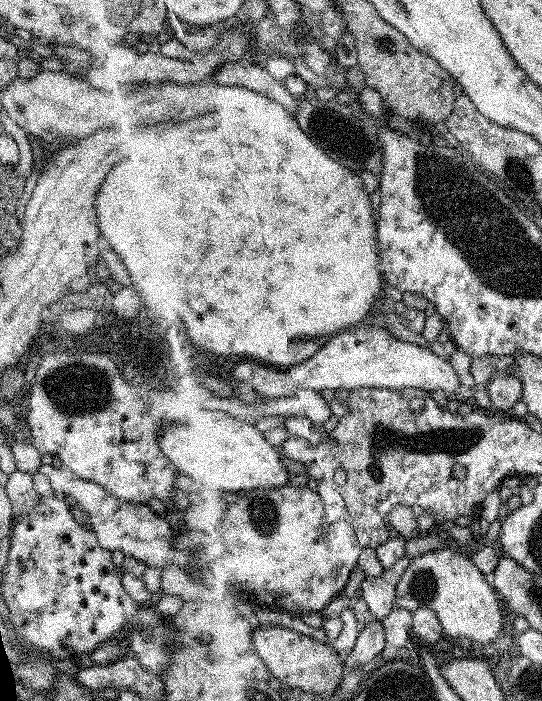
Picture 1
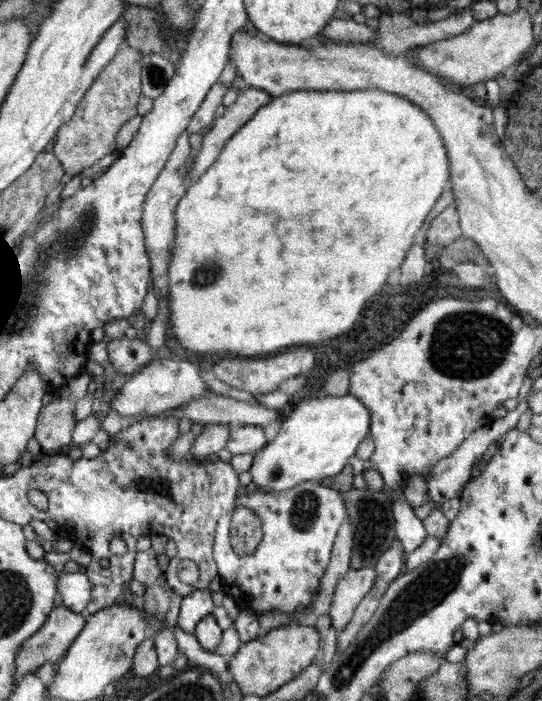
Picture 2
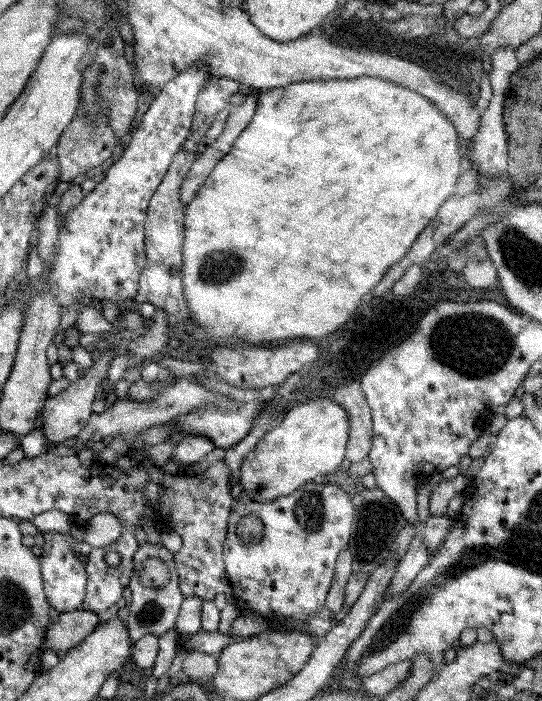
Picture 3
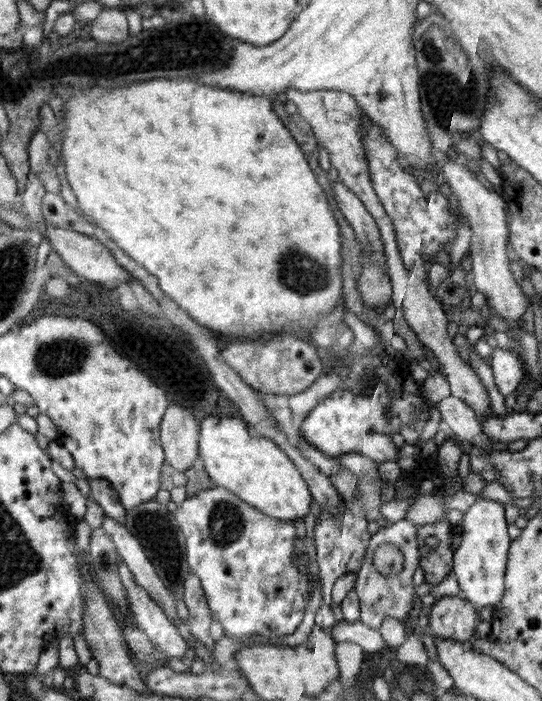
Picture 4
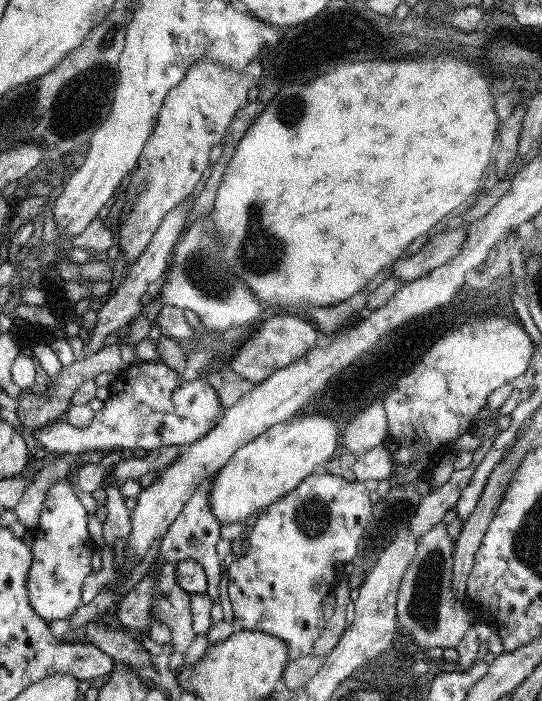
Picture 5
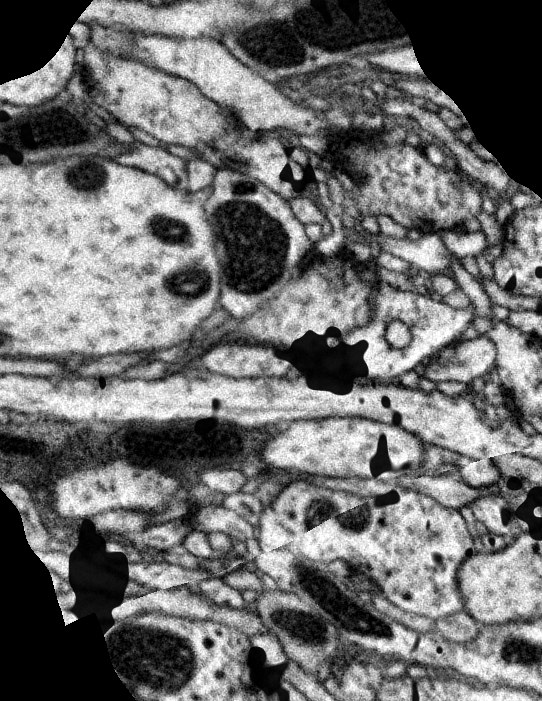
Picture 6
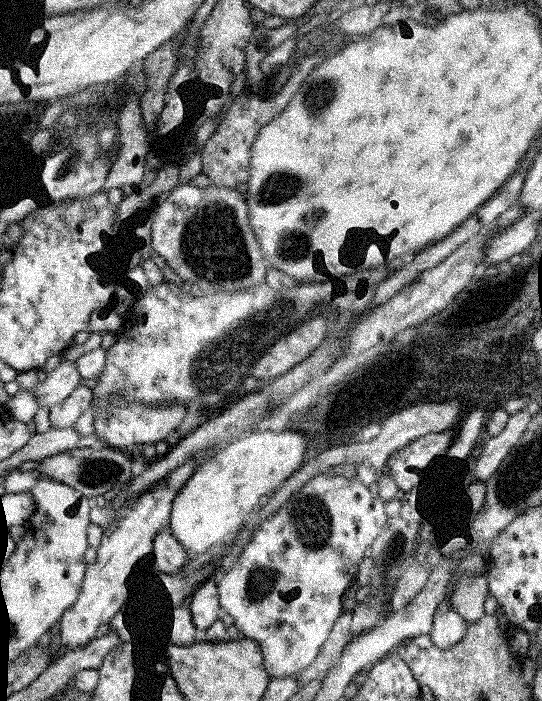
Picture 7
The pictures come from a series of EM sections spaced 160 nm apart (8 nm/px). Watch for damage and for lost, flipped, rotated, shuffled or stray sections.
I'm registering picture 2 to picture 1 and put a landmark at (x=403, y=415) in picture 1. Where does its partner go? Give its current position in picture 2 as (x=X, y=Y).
(x=142, y=454)

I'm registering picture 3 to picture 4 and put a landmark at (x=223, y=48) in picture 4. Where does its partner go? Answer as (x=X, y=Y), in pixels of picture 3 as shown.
(x=315, y=37)

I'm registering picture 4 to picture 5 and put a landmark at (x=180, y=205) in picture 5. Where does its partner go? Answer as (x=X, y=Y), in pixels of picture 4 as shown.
(x=358, y=216)

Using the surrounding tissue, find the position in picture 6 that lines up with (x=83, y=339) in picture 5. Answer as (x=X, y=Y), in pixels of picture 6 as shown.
(x=403, y=239)

